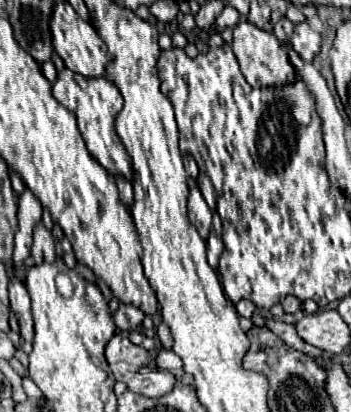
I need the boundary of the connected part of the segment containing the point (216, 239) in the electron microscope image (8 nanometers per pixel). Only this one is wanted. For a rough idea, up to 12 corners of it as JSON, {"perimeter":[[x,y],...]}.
{"perimeter":[[214,212],[210,236],[206,240],[208,264],[218,268],[222,254],[222,224]]}

